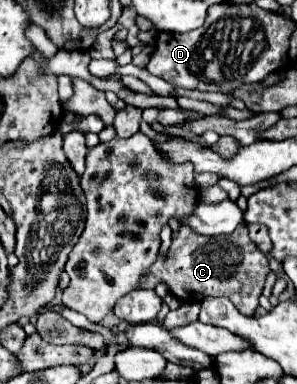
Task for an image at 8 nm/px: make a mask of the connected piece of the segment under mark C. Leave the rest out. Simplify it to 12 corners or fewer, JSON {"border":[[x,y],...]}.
{"border":[[184,225],[140,283],[182,303],[228,297],[254,315],[268,257],[246,225]]}

